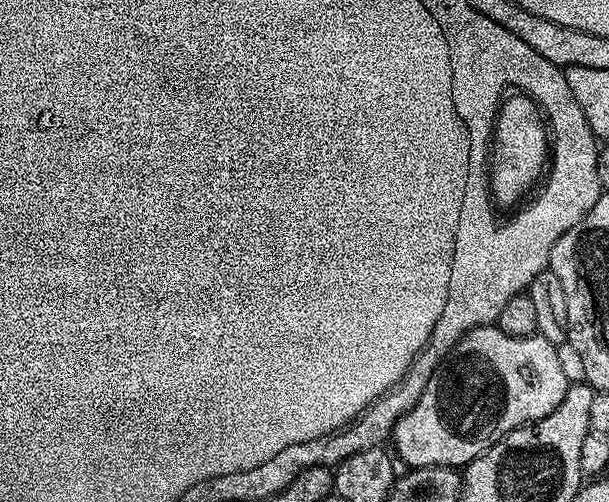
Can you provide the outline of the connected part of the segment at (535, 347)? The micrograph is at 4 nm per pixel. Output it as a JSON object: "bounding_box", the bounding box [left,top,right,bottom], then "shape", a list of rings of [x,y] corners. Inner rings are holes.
{"bounding_box":[394,324,570,469],"shape":[[[495,324],[484,325],[481,329],[472,329],[465,333],[453,348],[451,353],[444,358],[439,369],[432,374],[432,378],[426,383],[420,398],[414,403],[410,412],[405,413],[399,421],[396,422],[394,438],[396,437],[396,449],[394,453],[397,458],[400,457],[412,469],[427,469],[429,467],[463,467],[468,462],[473,461],[478,455],[482,455],[491,445],[498,441],[503,441],[512,429],[518,429],[521,425],[529,424],[533,421],[540,421],[543,417],[549,417],[555,409],[562,403],[570,382],[566,375],[562,375],[562,363],[558,363],[558,348],[549,343],[545,337],[511,337],[506,335]]]}

